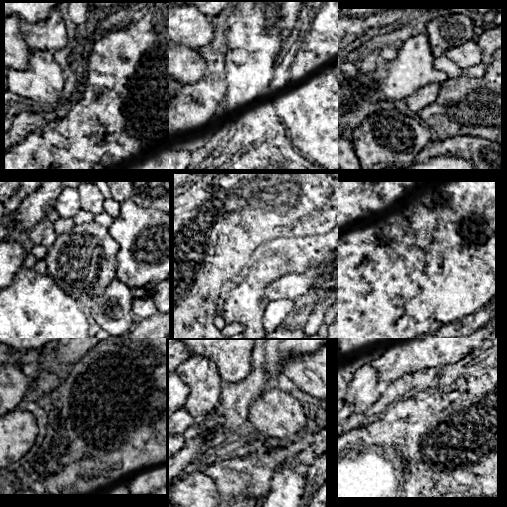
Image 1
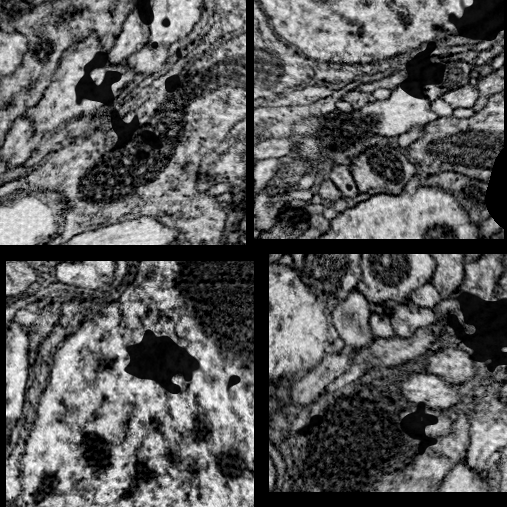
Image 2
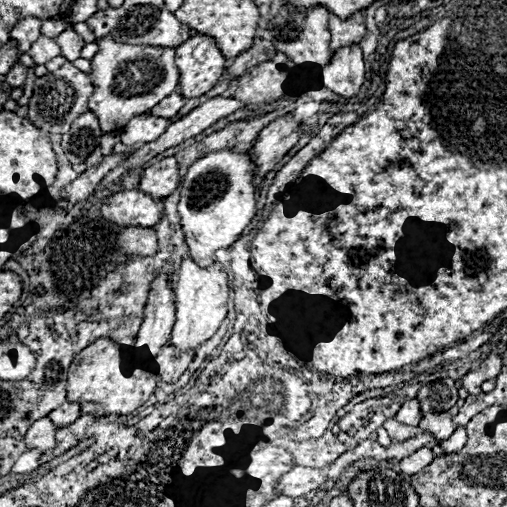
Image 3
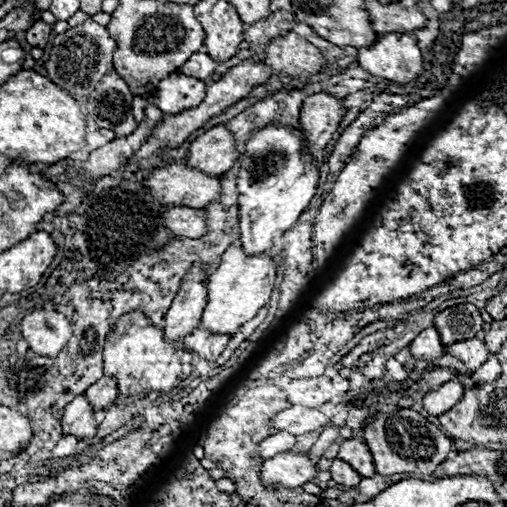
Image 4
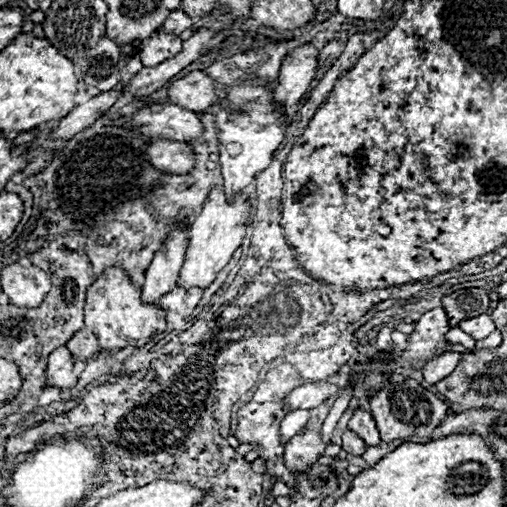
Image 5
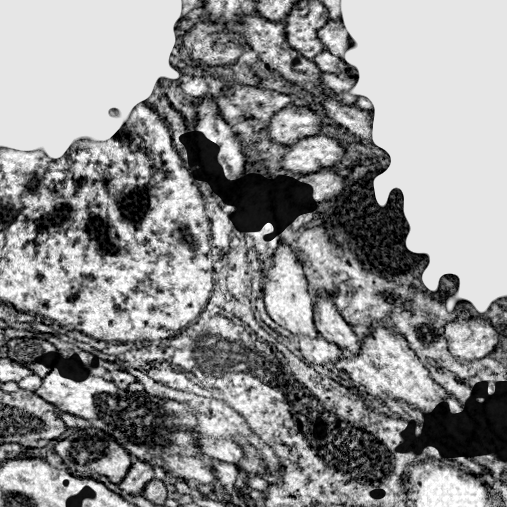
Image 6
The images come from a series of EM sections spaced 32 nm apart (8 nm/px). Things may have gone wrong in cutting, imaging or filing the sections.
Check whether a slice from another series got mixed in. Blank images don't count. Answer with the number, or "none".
none

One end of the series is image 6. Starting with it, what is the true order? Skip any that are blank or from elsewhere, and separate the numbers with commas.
6, 2, 1, 5, 4, 3

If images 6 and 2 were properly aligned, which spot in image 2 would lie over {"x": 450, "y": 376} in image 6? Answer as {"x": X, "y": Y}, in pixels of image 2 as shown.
{"x": 21, "y": 96}

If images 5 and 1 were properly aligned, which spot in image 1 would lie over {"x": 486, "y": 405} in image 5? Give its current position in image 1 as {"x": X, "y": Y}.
{"x": 472, "y": 133}

